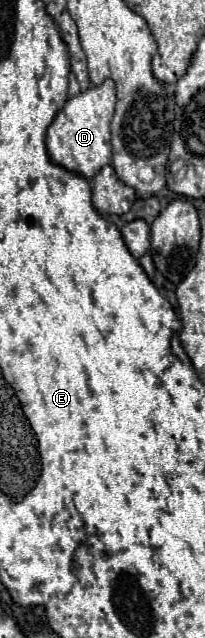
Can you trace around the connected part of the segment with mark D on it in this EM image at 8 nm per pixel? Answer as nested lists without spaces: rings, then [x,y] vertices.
[[[106,79],[102,85],[92,85],[86,91],[80,91],[56,113],[52,125],[46,133],[46,147],[54,163],[80,173],[84,177],[92,177],[104,165],[112,161],[112,145],[110,145],[110,121],[114,115],[116,89],[114,81]]]

